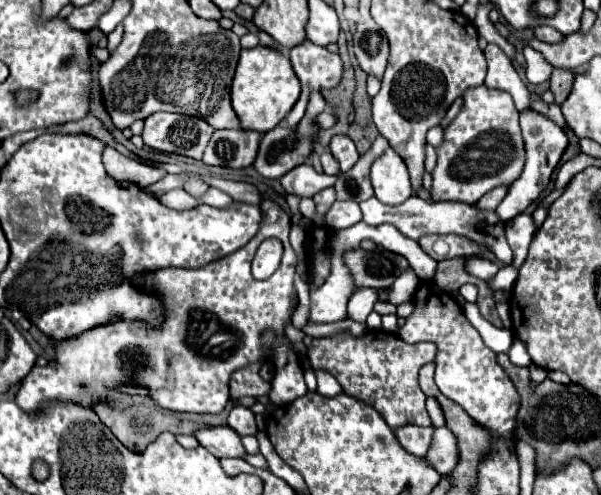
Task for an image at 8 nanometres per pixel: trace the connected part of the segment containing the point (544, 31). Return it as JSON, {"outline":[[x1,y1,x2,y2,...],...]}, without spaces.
{"outline":[[535,26,533,32,535,32,537,40,547,42,547,44,555,44,555,42,559,42,563,38,563,34,559,30,551,28,551,26]]}

